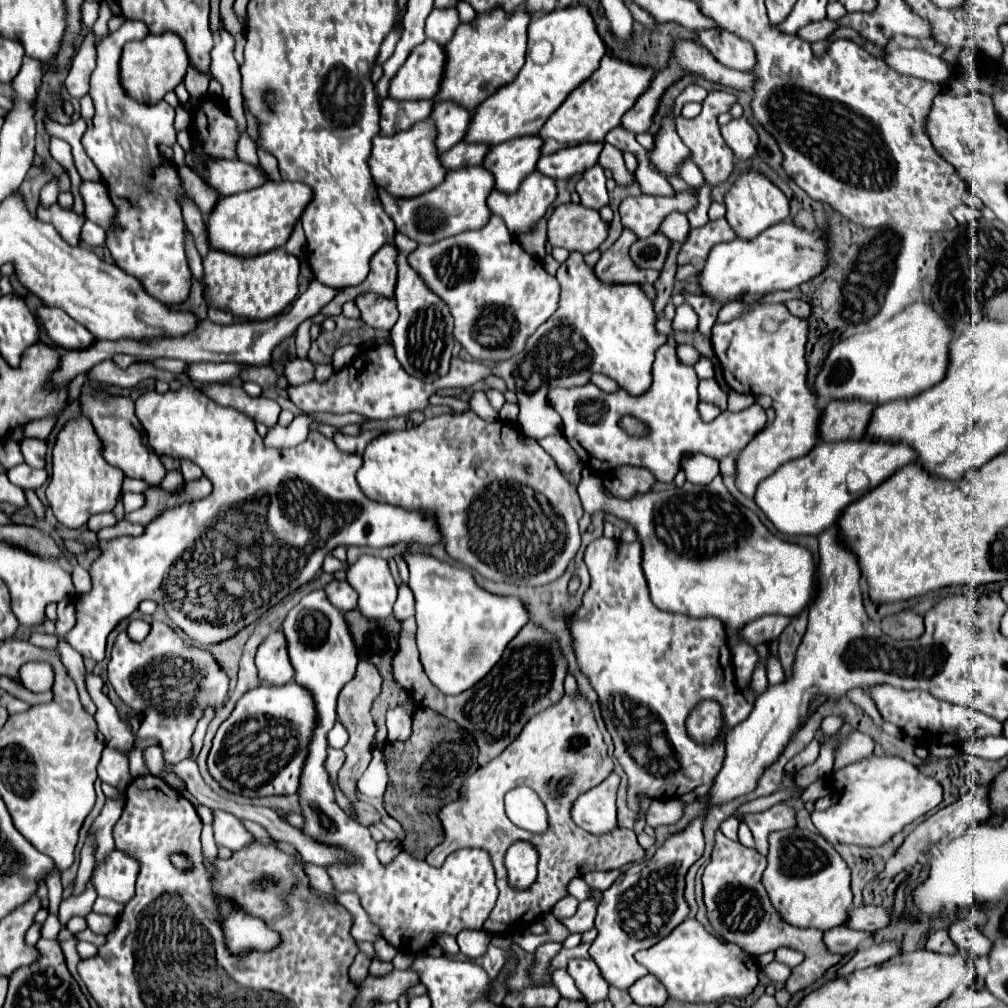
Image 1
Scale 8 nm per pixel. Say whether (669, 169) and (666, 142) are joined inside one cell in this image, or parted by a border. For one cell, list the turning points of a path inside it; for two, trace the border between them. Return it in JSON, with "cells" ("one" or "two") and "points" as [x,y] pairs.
{"cells":"one","points":[[669,156]]}

